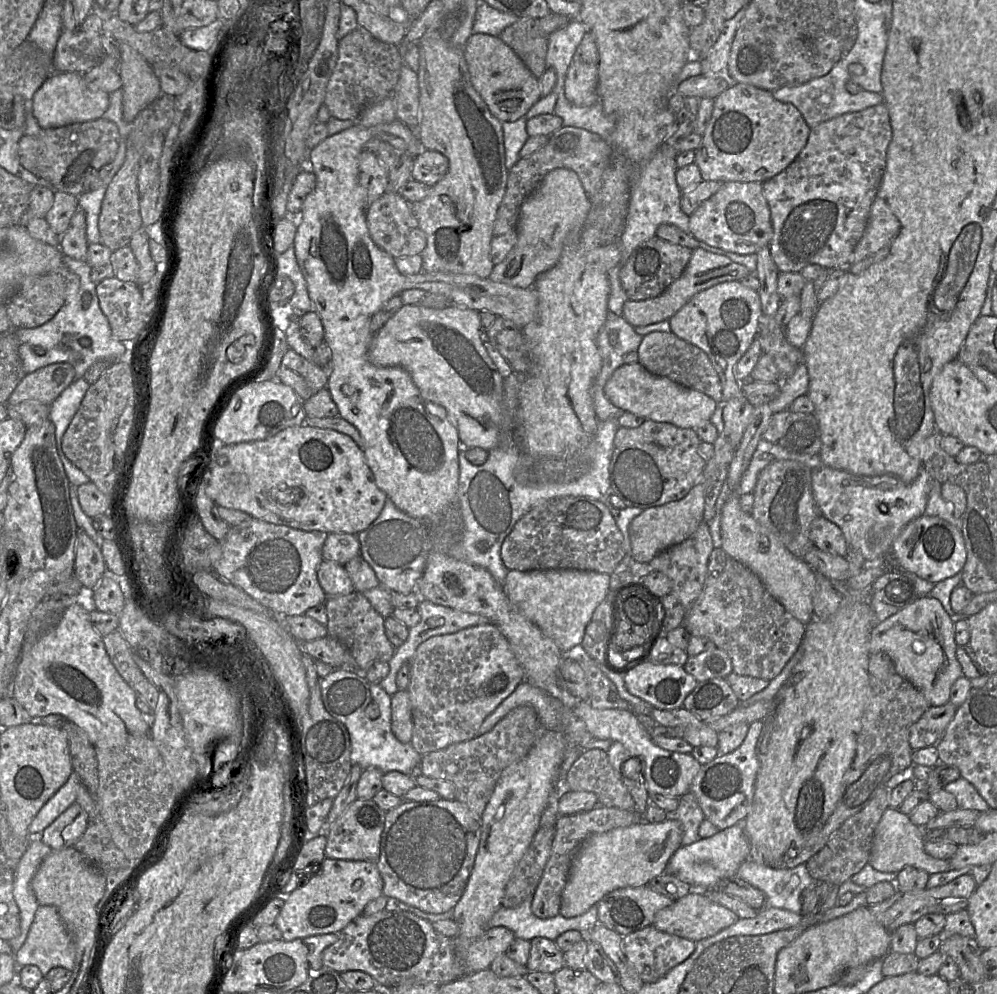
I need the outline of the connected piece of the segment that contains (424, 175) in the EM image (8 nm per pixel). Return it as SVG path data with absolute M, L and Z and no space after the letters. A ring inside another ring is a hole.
M426 149L413 158L412 178L433 187L447 173L449 162L441 153Z

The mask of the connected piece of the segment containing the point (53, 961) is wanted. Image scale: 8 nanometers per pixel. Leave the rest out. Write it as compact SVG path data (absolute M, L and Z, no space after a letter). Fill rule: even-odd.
M39 905L27 938L15 954L18 966L35 965L45 976L54 967L63 967L69 971L74 969L75 950L57 909L50 905Z

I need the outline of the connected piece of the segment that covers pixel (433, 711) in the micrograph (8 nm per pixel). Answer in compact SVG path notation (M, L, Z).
M492 624L429 638L417 648L410 666L407 689L413 720L410 744L421 755L478 736L485 718L525 681L523 668L508 640Z

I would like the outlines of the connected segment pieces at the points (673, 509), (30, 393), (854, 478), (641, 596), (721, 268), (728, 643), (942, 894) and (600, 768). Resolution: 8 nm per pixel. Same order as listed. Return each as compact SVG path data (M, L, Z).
M719 434L713 443L714 454L707 460L699 482L681 500L669 502L662 506L656 506L643 510L635 517L629 527L631 554L634 561L649 563L655 556L667 548L687 540L703 521L705 492L712 483L715 470L719 467L729 466L735 447L731 445L724 435Z
M66 362L54 363L26 374L6 404L35 400L50 405L75 380L75 374L74 367Z
M761 438L736 492L739 495L752 493L760 471L776 460L794 460L811 469L813 498L821 515L841 529L849 549L859 552L866 566L878 566L882 563L891 553L892 545L904 527L924 515L933 481L924 468L909 484L890 474L855 475L826 466L819 454L797 454Z
M634 584L624 586L617 592L614 599L615 635L612 641L612 646L618 649L618 654L622 657L626 657L623 656L622 653L652 644L661 634L663 620L664 613L661 602L658 597L648 589L648 587Z
M698 247L692 251L685 271L677 280L655 298L639 301L628 299L623 306L623 317L633 327L669 320L698 292L722 282L740 281L750 274L751 272L745 266L733 262L728 257Z
M714 548L708 561L703 590L693 605L685 610L683 626L691 636L711 640L731 658L733 670L739 675L772 680L778 676L802 644L806 626L774 599L760 578L733 559L721 548Z
M967 873L945 885L935 888L925 888L921 891L908 892L897 890L889 899L868 907L873 916L891 933L901 925L914 924L926 914L937 913L948 915L965 910L976 887L973 876Z
M598 748L583 750L569 768L566 780L570 790L595 793L601 806L635 811L635 801L621 780L621 773L615 771L604 750Z

